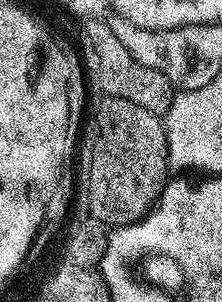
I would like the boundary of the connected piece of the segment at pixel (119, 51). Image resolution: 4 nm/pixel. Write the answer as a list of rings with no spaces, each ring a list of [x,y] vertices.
[[[87,18],[81,23],[82,26],[82,56],[80,62],[90,73],[90,78],[99,86],[101,93],[119,94],[123,98],[130,98],[130,101],[138,102],[147,112],[159,116],[165,116],[168,108],[172,108],[172,100],[176,93],[176,87],[170,83],[168,76],[164,72],[156,72],[156,68],[148,68],[145,64],[140,64],[124,44],[120,44],[120,39],[116,37],[116,32],[108,28],[95,18]]]

